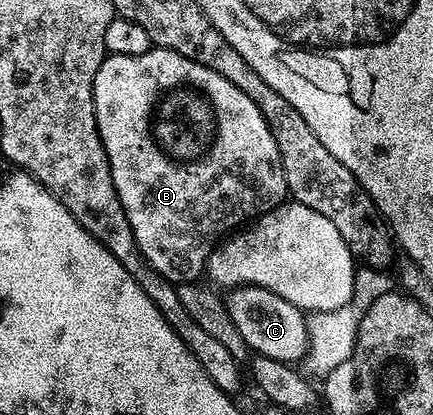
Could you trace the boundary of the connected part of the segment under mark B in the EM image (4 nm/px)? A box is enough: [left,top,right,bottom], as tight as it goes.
[94,47,288,283]

